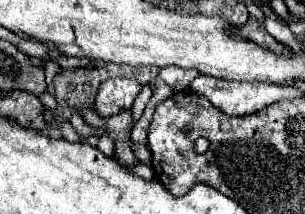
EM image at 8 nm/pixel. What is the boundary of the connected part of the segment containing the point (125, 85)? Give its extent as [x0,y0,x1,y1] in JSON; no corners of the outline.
[95,78,141,118]

